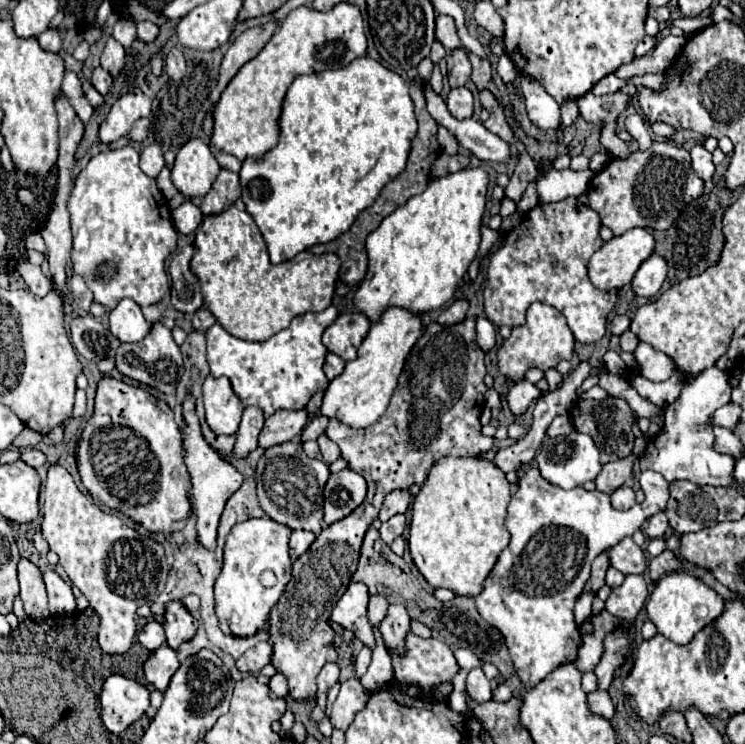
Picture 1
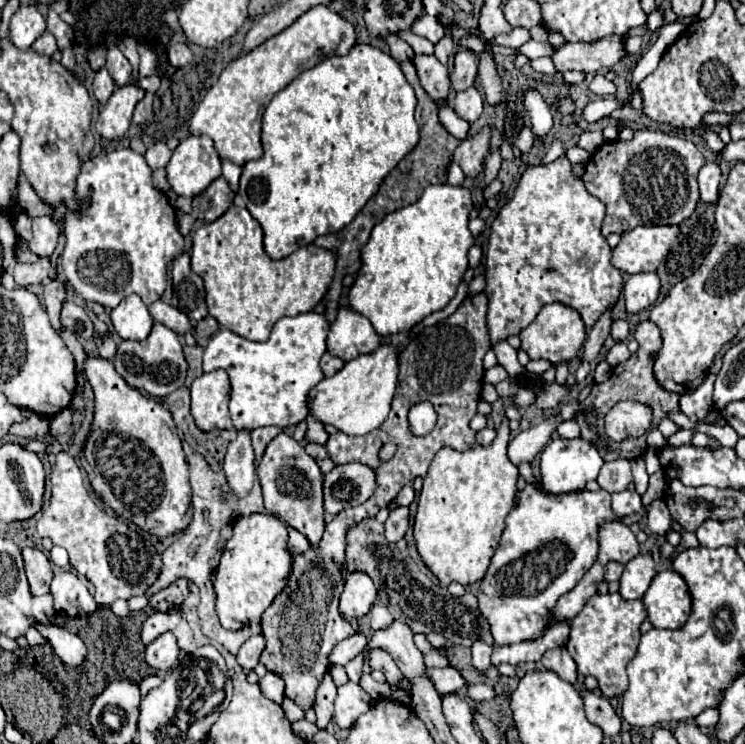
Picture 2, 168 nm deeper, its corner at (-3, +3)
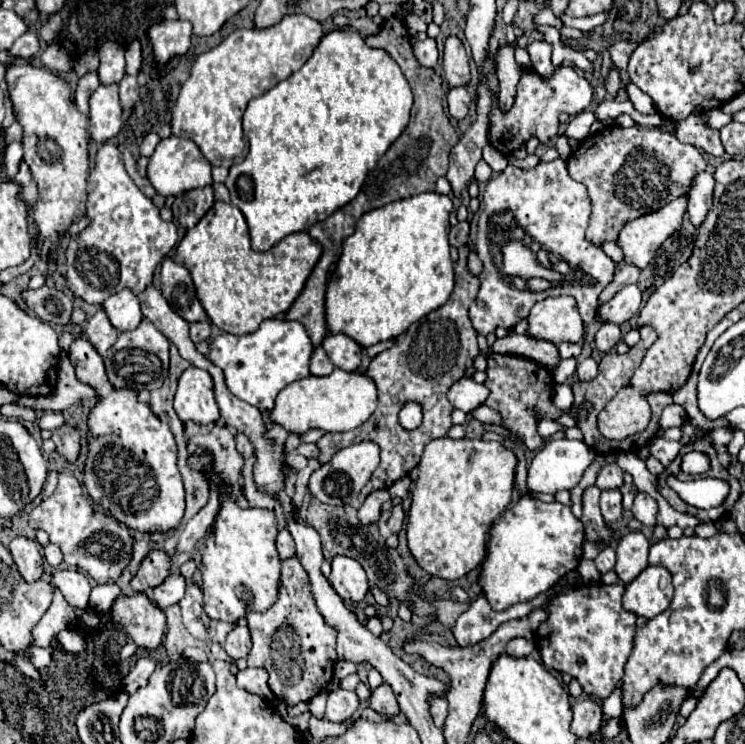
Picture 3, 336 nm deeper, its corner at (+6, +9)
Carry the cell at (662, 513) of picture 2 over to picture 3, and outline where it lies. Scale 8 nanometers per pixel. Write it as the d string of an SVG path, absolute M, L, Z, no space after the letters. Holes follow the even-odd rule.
M639 492L635 496L635 504L631 508L633 516L643 524L643 526L655 526L655 518L657 518L657 512L659 512L659 506L657 506L657 500L651 498L649 494L643 494Z

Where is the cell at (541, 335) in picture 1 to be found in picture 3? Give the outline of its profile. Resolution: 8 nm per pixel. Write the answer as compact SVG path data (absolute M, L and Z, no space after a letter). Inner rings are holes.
M551 296L537 302L527 320L527 334L531 338L547 340L555 346L561 342L581 342L585 334L573 296Z

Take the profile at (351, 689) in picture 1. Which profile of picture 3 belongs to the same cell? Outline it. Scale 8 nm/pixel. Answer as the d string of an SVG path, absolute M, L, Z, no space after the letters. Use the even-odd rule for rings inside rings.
M337 690L329 694L325 718L331 722L343 722L353 718L359 708L359 698L353 690Z

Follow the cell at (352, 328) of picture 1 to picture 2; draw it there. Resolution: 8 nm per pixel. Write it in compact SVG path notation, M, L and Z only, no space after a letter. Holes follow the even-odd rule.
M340 308L338 318L330 326L328 352L344 362L350 362L362 354L374 352L380 346L380 336L374 332L368 318L348 308Z

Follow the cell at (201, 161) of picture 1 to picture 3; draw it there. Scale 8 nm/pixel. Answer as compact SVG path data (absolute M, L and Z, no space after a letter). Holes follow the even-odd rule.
M171 136L171 138L165 138L165 140L159 142L155 154L149 158L147 174L149 174L149 182L165 198L183 194L185 190L193 190L193 188L213 184L211 182L211 164L205 160L205 156L197 148L197 144L193 140L177 138L177 136Z

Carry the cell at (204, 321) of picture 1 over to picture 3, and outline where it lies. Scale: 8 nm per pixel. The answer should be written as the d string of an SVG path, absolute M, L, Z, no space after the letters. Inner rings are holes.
M203 320L203 322L193 322L191 324L191 340L193 342L203 342L207 340L211 334L211 324L209 320Z

